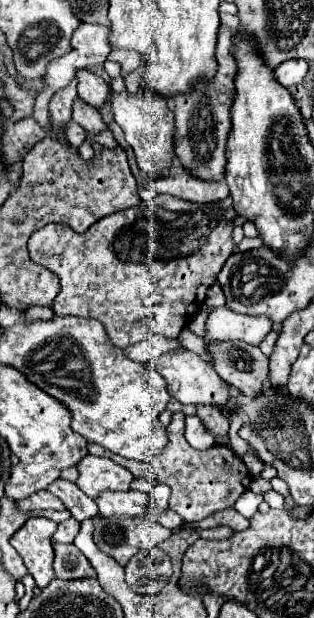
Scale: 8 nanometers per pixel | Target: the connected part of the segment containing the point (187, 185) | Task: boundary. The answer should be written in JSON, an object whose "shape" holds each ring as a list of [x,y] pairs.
{"shape":[[[179,161],[173,163],[173,169],[171,169],[171,173],[167,173],[167,177],[151,179],[149,185],[157,193],[169,193],[177,199],[187,199],[193,203],[211,203],[217,199],[225,199],[229,195],[225,181],[221,181],[221,183],[195,181],[195,177],[191,177],[189,173],[183,173]]]}

